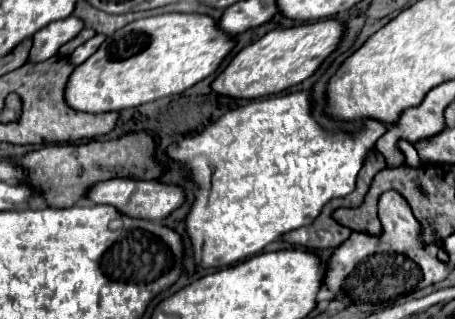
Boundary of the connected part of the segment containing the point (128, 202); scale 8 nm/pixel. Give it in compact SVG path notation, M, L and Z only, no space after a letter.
M114 178L114 180L94 184L86 192L86 200L94 202L94 204L110 204L118 212L122 212L124 216L130 216L130 218L158 222L182 204L184 192L178 186L166 186L166 184L160 184L160 182L154 182L154 180L146 182L146 180L128 180L128 178L120 180L120 178Z

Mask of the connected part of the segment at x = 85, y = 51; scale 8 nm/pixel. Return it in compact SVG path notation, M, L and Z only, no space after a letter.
M96 34L94 38L90 38L90 40L88 40L88 42L84 42L82 46L78 46L78 48L76 48L76 52L72 52L72 54L68 56L68 62L70 62L70 64L74 62L74 66L82 64L86 58L90 58L90 56L98 50L98 46L104 42L104 38L106 38L106 36Z

